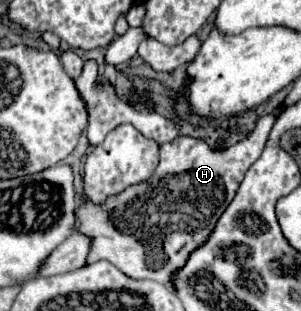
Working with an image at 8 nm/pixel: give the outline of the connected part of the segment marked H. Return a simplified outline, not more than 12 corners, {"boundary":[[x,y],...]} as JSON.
{"boundary":[[178,136],[144,184],[84,198],[86,264],[172,290],[260,158],[248,138]]}

